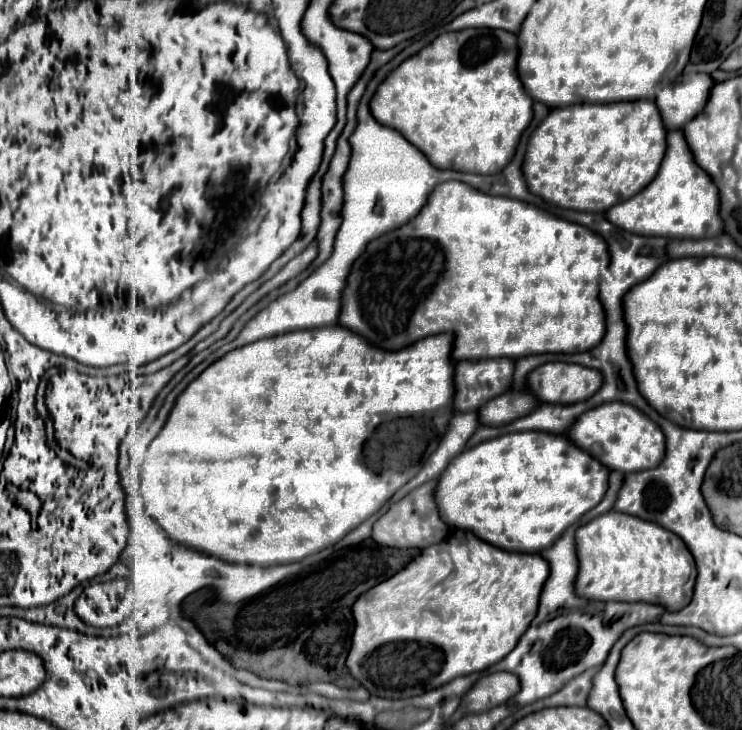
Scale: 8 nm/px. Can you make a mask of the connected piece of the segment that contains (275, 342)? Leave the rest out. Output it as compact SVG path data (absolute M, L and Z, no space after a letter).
M331 325L315 331L291 331L287 335L261 339L241 349L229 351L185 387L185 391L177 397L167 423L147 451L141 475L141 495L145 499L147 517L153 519L171 541L193 551L223 559L227 563L261 567L287 565L303 561L305 557L335 545L369 515L377 513L389 501L389 497L399 487L403 487L421 469L425 459L437 449L437 441L443 437L445 425L453 415L451 347L453 337L449 333L443 333L417 341L411 347L403 347L399 351L383 351L367 341L363 343L363 337L343 329L341 325Z

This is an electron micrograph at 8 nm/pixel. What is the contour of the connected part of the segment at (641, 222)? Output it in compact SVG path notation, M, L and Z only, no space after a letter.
M683 131L667 133L667 151L659 167L659 175L639 195L617 203L605 213L607 221L615 227L635 235L653 235L665 239L703 239L723 233L719 219L719 191L709 175L693 161Z

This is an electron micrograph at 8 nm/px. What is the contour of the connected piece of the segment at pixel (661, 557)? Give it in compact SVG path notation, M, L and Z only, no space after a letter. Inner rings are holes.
M609 511L581 525L575 535L579 571L575 593L591 601L635 599L661 605L667 611L687 607L693 597L697 569L685 543L657 523Z

